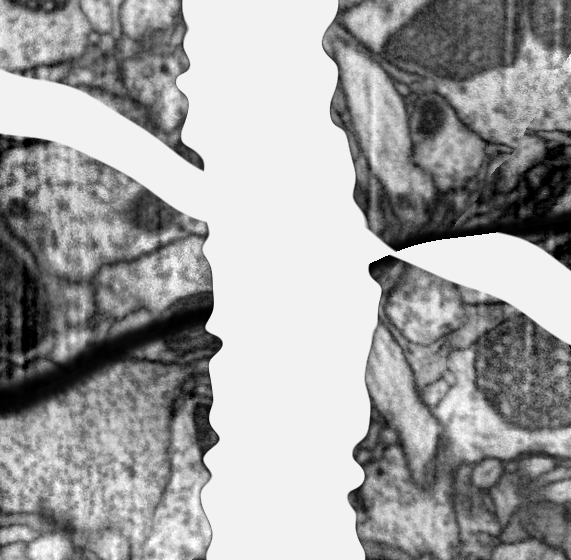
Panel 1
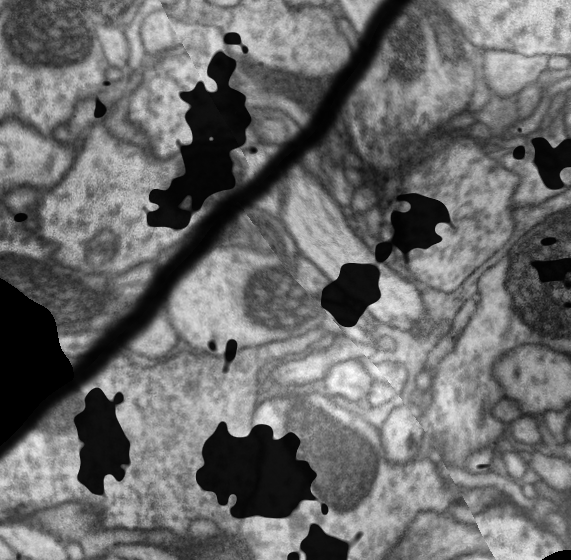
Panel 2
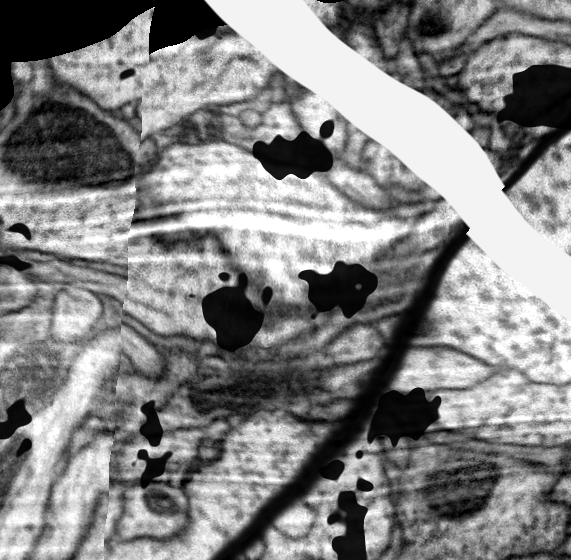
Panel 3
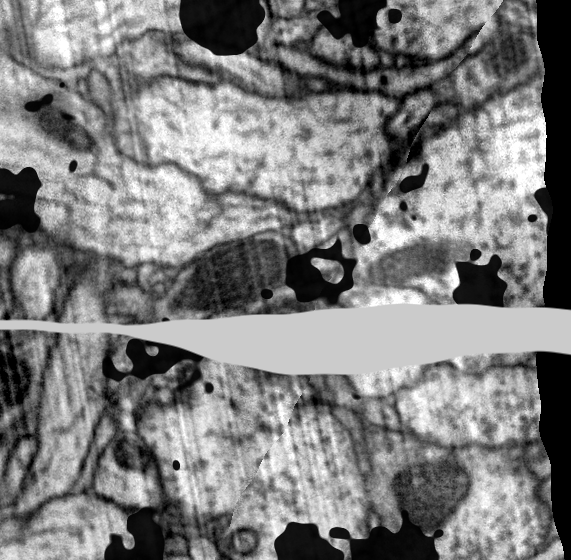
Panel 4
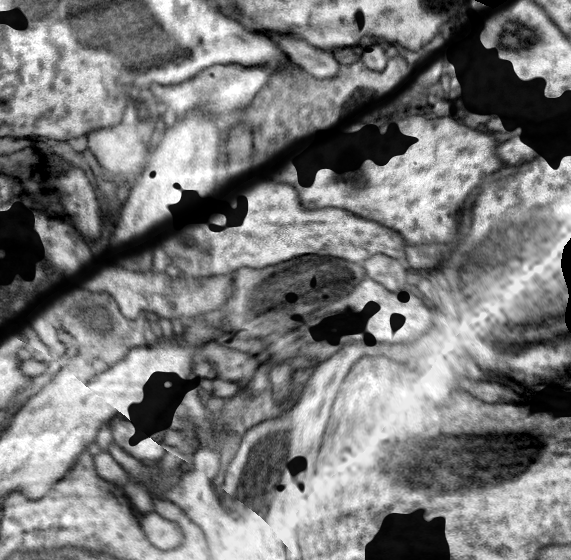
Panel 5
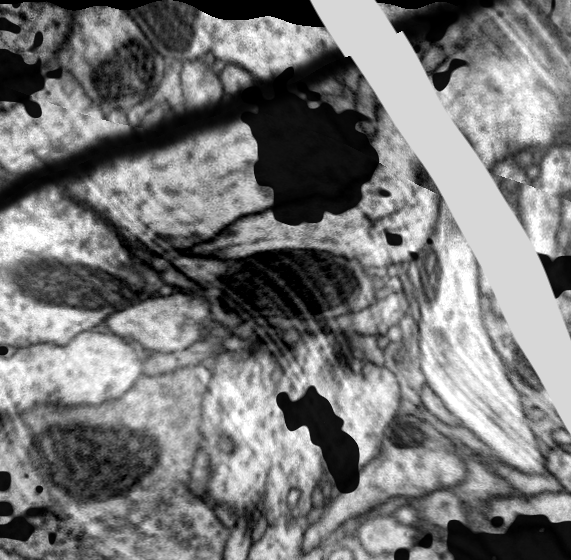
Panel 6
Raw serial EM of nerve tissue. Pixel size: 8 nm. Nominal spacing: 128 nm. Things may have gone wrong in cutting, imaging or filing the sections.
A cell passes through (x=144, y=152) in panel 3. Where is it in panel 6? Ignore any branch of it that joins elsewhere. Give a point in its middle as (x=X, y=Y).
(x=366, y=104)

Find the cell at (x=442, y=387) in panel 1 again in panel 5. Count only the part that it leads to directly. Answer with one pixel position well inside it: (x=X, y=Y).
(x=30, y=368)

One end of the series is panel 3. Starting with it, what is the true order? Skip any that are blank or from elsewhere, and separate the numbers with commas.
3, 4, 6, 5, 1, 2

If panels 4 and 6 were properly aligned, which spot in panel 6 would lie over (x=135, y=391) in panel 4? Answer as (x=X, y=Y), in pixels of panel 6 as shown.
(x=398, y=370)

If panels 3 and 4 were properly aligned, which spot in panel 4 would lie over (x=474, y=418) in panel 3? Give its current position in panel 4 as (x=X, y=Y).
(x=436, y=425)

